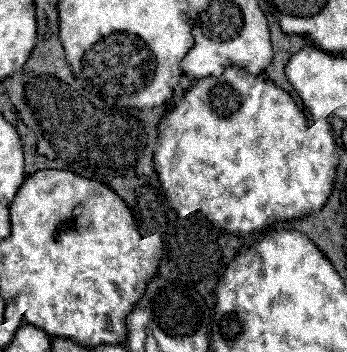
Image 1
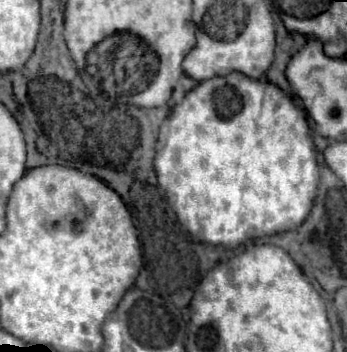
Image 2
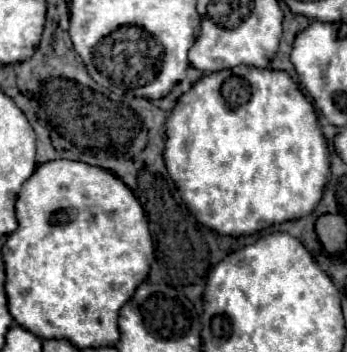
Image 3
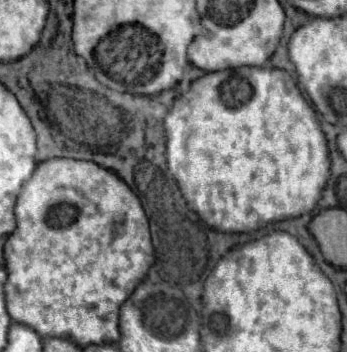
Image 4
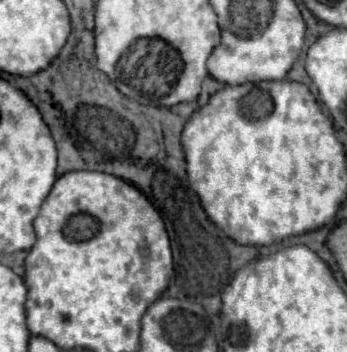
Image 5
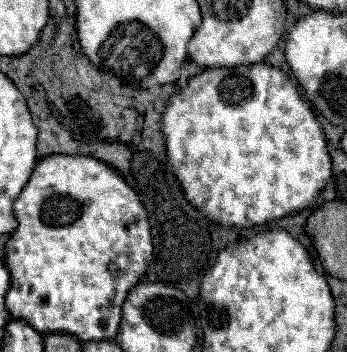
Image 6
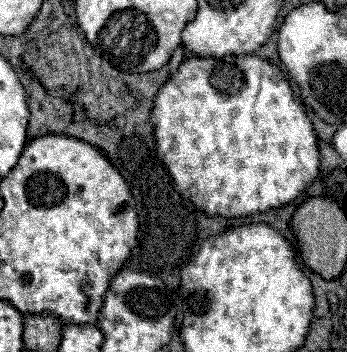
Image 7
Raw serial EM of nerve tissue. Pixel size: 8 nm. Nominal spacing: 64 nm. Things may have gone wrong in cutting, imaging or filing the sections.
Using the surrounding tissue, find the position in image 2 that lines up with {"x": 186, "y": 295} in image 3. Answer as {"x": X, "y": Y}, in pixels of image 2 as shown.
{"x": 172, "y": 302}

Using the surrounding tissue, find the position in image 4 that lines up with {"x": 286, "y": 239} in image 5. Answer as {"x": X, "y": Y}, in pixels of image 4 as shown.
{"x": 266, "y": 224}

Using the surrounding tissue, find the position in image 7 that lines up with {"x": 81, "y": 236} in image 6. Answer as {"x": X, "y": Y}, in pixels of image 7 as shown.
{"x": 66, "y": 221}

